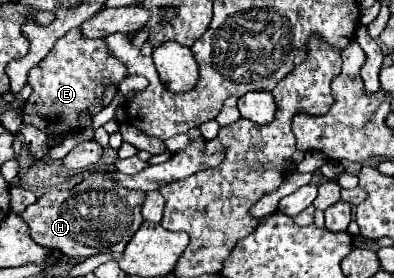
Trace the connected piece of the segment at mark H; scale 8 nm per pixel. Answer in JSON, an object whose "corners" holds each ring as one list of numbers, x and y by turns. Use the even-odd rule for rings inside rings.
{"corners":[[92,175,70,191,52,189,44,193,42,197,38,197,36,203,28,205,20,215,30,225,30,233,38,245,44,245,48,249,58,249,68,259,88,259,90,255,96,255,96,253,112,253,118,257,122,255,124,247,128,245,128,241,132,239,132,235,140,229,144,221,140,215,142,199,144,199,142,191,130,191,130,189,118,187,116,183,110,183,110,179,102,179,102,175]]}

